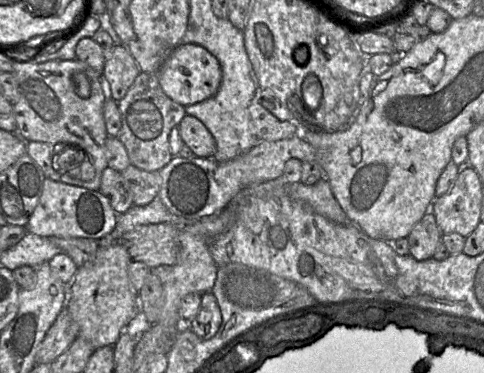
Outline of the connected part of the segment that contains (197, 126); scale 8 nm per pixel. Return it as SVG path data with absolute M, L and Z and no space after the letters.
M186 114L178 124L178 129L181 139L196 157L213 158L215 139L199 119Z

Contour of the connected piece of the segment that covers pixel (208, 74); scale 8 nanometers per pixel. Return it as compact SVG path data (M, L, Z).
M179 44L166 58L157 72L164 93L182 106L192 105L208 99L218 91L222 71L217 58L198 44Z

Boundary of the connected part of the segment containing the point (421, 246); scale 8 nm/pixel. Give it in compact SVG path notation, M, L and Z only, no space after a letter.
M425 213L407 236L409 255L416 260L431 258L440 243L443 232L438 226L433 213Z

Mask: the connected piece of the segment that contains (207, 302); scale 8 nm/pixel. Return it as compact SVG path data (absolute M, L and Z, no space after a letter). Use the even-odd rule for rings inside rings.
M211 292L202 294L202 301L197 315L188 323L199 338L207 340L218 331L222 321L222 315L217 299Z

